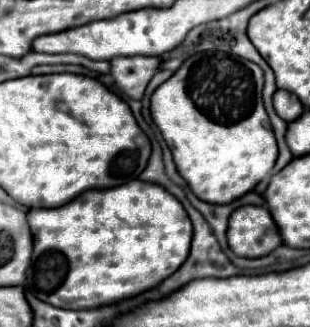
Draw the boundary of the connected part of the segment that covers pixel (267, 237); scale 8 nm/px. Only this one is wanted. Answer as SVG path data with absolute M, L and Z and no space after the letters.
M244 205L228 219L228 245L238 257L262 257L272 253L282 239L266 207Z

